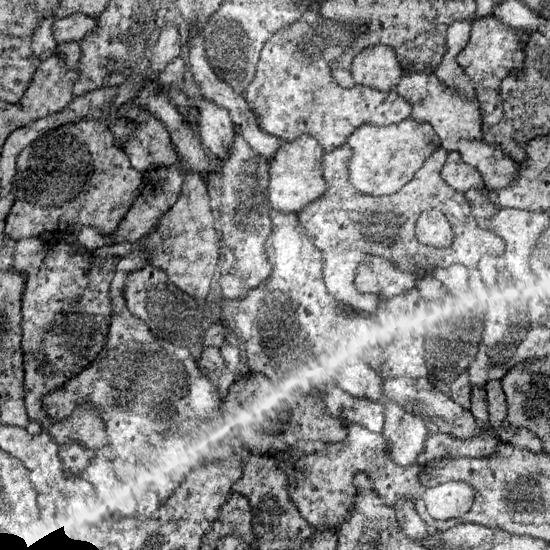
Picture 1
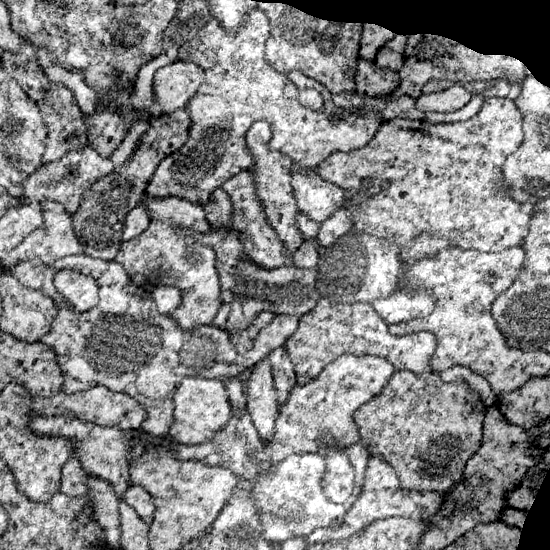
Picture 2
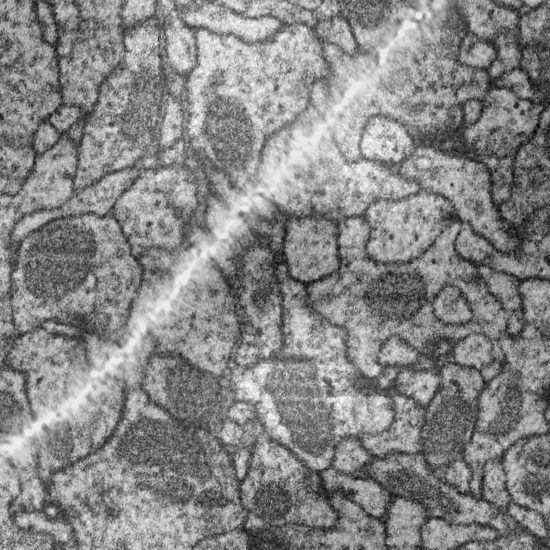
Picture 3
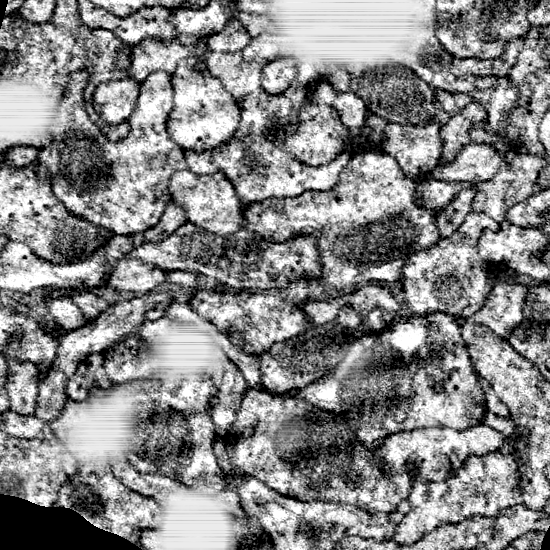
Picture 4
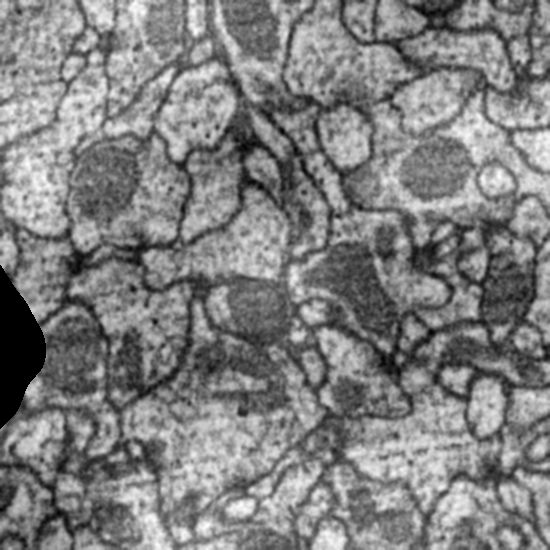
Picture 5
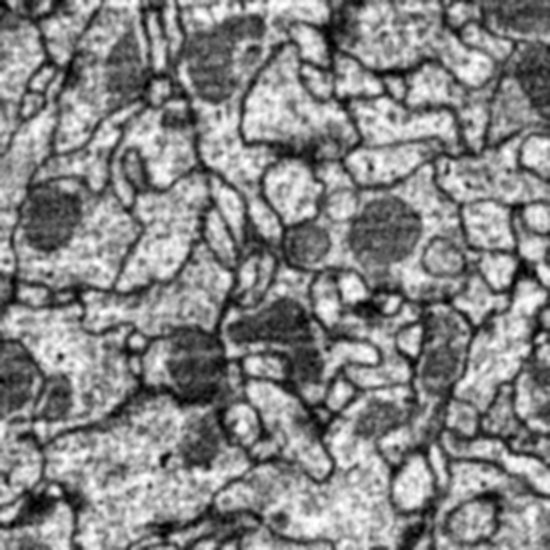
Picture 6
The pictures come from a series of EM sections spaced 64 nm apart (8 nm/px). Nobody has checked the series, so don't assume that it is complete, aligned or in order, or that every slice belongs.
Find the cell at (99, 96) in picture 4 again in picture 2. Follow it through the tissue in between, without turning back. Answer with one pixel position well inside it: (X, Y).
(102, 494)

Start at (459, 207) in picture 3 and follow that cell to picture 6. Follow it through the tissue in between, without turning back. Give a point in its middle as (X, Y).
(382, 120)

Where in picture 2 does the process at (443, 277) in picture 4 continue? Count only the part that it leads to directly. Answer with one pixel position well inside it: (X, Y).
(272, 170)

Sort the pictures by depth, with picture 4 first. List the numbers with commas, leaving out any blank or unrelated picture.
4, 1, 3, 5, 6, 2

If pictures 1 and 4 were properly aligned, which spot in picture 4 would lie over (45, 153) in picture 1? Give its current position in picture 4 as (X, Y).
(140, 443)

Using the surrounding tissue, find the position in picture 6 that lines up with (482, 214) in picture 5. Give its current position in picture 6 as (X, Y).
(424, 282)

